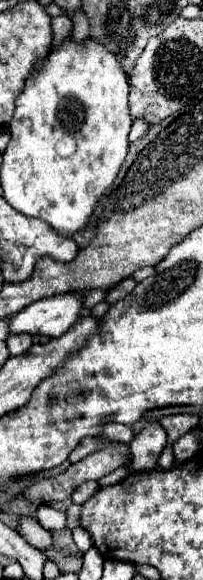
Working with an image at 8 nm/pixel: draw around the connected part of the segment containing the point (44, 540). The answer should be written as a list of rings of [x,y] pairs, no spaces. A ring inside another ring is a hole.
[[[22,518],[18,532],[26,538],[28,544],[32,544],[38,550],[54,548],[54,536],[48,530],[44,530],[38,522],[34,522],[32,518]]]

